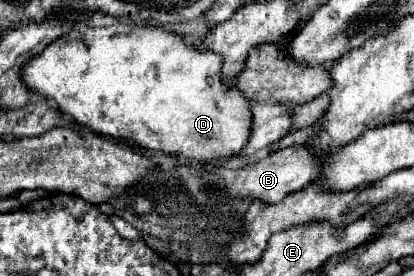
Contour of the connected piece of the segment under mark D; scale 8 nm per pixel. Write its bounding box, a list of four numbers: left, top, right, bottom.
[19,24,251,162]

